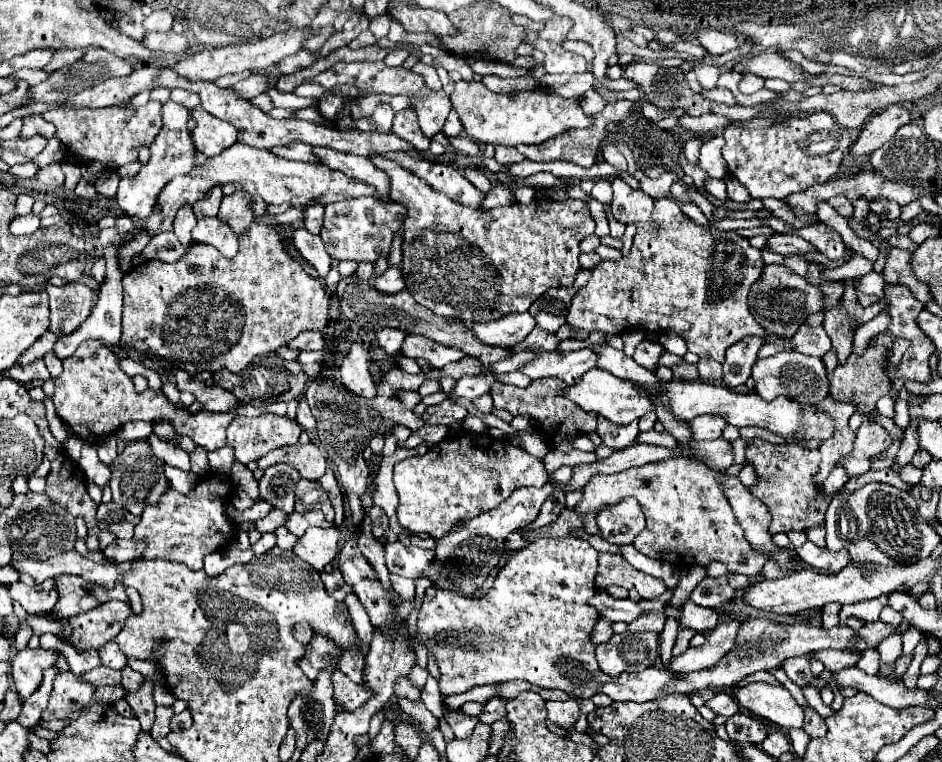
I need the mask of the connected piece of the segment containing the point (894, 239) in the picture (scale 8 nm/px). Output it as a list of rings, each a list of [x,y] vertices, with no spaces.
[[[894,234],[888,239],[888,243],[899,249],[909,249],[909,251],[917,249],[917,245],[907,235],[900,236]]]

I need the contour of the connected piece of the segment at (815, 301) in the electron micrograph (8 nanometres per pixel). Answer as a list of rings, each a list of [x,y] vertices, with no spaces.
[[[765,265],[761,277],[751,285],[749,291],[749,311],[755,321],[773,335],[787,339],[791,339],[795,331],[805,323],[805,319],[815,313],[813,307],[821,307],[821,301],[823,293],[817,287],[809,285],[805,277],[793,275],[783,265]]]

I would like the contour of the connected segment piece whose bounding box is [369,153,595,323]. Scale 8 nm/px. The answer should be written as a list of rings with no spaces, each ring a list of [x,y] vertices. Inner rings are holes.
[[[371,153],[369,161],[387,173],[391,185],[389,185],[389,195],[393,201],[399,201],[407,207],[407,221],[403,225],[403,261],[401,261],[401,271],[403,271],[403,279],[407,283],[407,291],[411,291],[411,295],[415,297],[415,301],[419,305],[423,305],[425,309],[433,311],[435,315],[441,317],[451,317],[451,319],[471,319],[475,323],[483,323],[487,319],[499,319],[499,315],[505,315],[509,311],[527,311],[531,307],[531,303],[535,299],[539,299],[539,295],[543,295],[547,289],[551,287],[571,287],[575,281],[575,273],[581,269],[579,265],[579,243],[583,237],[591,235],[595,231],[595,219],[589,213],[589,203],[587,201],[575,201],[575,199],[567,199],[567,201],[553,201],[549,197],[535,197],[529,205],[523,203],[513,203],[509,207],[495,207],[489,211],[479,211],[479,209],[471,209],[465,205],[459,205],[455,201],[451,201],[447,195],[431,189],[423,179],[415,177],[411,171],[403,169],[397,161],[385,159],[379,153]]]

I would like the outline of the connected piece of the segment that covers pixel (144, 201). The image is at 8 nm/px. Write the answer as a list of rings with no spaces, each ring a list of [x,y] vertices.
[[[167,101],[163,105],[163,127],[159,135],[155,137],[155,143],[151,145],[151,157],[141,167],[141,171],[133,177],[121,177],[119,179],[119,191],[117,191],[117,203],[129,217],[147,217],[151,213],[151,207],[155,205],[155,195],[175,177],[175,175],[187,175],[195,167],[195,145],[191,143],[191,131],[187,127],[189,121],[189,109]]]

